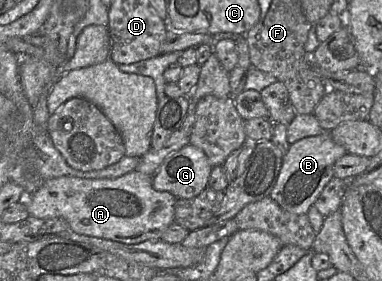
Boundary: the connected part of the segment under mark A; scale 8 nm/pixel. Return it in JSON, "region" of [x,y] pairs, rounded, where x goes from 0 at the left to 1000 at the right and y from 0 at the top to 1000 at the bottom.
{"region":[[[353,605],[301,637],[186,626],[128,637],[55,722],[68,733],[76,765],[102,779],[168,779],[196,829],[338,868],[419,854],[429,822],[458,786],[461,712],[445,683],[406,676],[398,626]]]}

